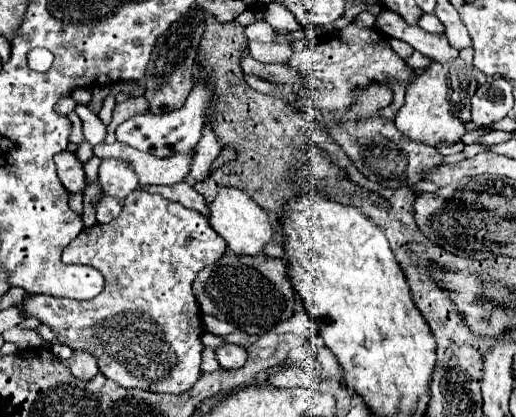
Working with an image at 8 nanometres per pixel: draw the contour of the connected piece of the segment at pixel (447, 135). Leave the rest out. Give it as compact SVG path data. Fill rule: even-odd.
M461 57L449 59L445 63L433 61L427 69L421 71L421 75L407 87L405 103L397 113L395 125L399 131L403 131L413 141L423 141L431 147L447 141L457 143L459 137L465 133L465 121L471 119L469 103L471 93L475 93L477 81L473 77L473 69L465 65Z

